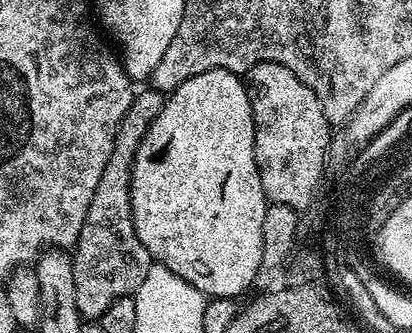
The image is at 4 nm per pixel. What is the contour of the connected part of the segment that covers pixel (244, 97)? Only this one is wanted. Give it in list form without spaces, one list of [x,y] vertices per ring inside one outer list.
[[[208,70],[204,74],[196,74],[188,78],[176,91],[169,93],[161,105],[158,117],[150,123],[150,129],[144,134],[140,146],[134,155],[134,165],[130,171],[130,205],[132,206],[132,222],[136,226],[136,234],[140,242],[148,250],[151,261],[164,265],[172,274],[180,274],[184,282],[196,286],[207,298],[234,298],[238,296],[254,279],[262,267],[262,243],[264,242],[264,214],[268,201],[264,194],[264,186],[260,182],[260,170],[256,162],[254,149],[254,115],[250,105],[250,94],[243,77],[229,70]]]

